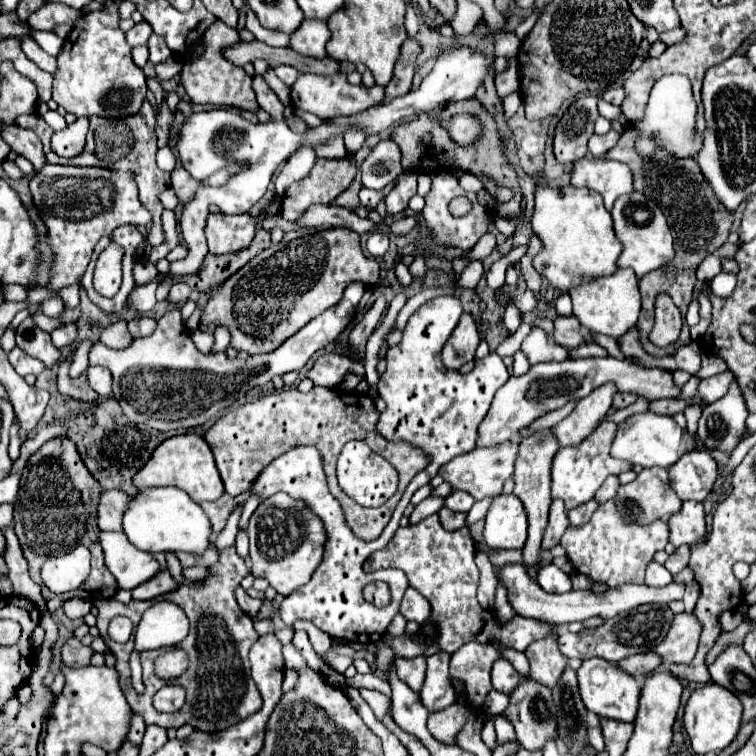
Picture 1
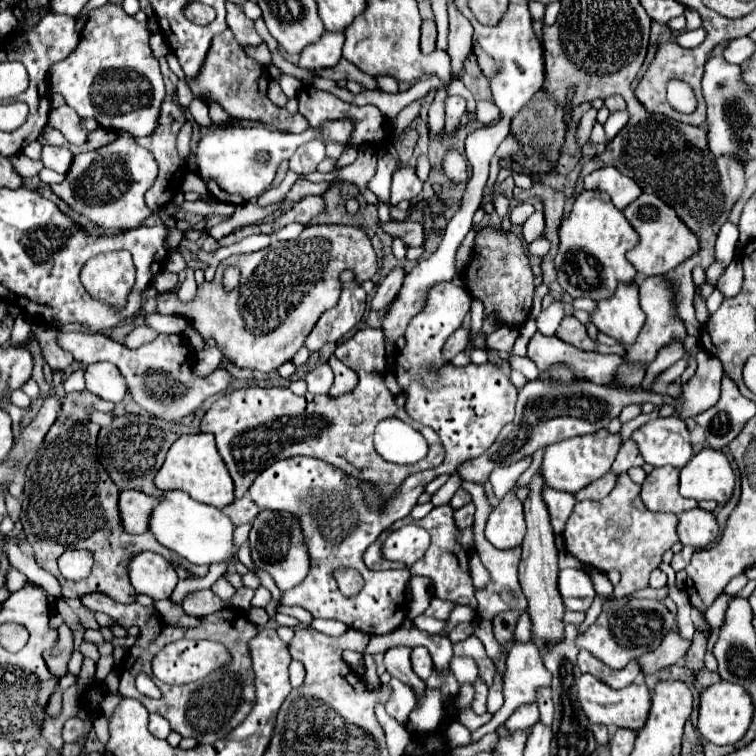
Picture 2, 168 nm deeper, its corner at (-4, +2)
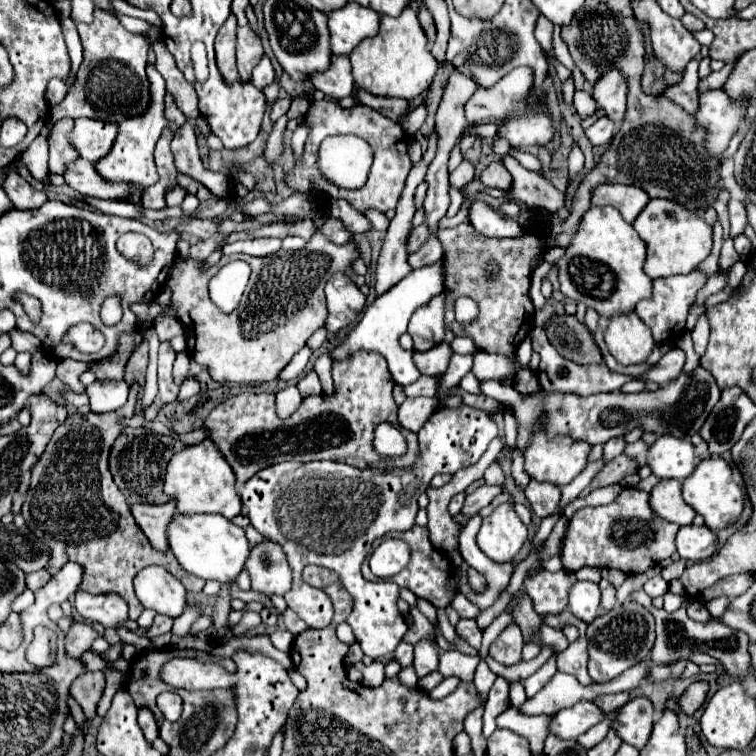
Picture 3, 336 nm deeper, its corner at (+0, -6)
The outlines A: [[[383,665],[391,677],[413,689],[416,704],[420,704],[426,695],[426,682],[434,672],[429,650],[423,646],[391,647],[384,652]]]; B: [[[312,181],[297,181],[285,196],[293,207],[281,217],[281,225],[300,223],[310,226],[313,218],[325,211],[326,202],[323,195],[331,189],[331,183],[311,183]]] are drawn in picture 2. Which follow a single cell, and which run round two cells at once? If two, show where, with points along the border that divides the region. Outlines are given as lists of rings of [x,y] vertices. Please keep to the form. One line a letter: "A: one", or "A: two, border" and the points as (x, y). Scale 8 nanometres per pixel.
A: two, border (413, 647), (409, 654), (410, 665), (412, 670), (425, 682)
B: two, border (321, 196), (304, 196), (293, 206)

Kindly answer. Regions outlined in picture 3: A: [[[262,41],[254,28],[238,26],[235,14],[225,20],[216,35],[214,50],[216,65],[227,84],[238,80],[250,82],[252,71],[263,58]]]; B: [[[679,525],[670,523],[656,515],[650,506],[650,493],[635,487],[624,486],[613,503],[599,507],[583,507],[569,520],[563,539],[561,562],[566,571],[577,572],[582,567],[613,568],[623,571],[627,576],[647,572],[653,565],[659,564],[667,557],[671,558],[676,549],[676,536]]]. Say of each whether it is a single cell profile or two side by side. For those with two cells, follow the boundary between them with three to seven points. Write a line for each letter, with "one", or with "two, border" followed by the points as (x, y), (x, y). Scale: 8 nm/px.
A: two, border (238, 26), (235, 32), (235, 63), (240, 79)
B: one

